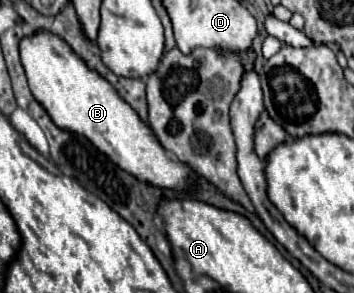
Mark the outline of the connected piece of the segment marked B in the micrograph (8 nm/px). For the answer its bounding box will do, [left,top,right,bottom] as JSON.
[20,32,196,190]

